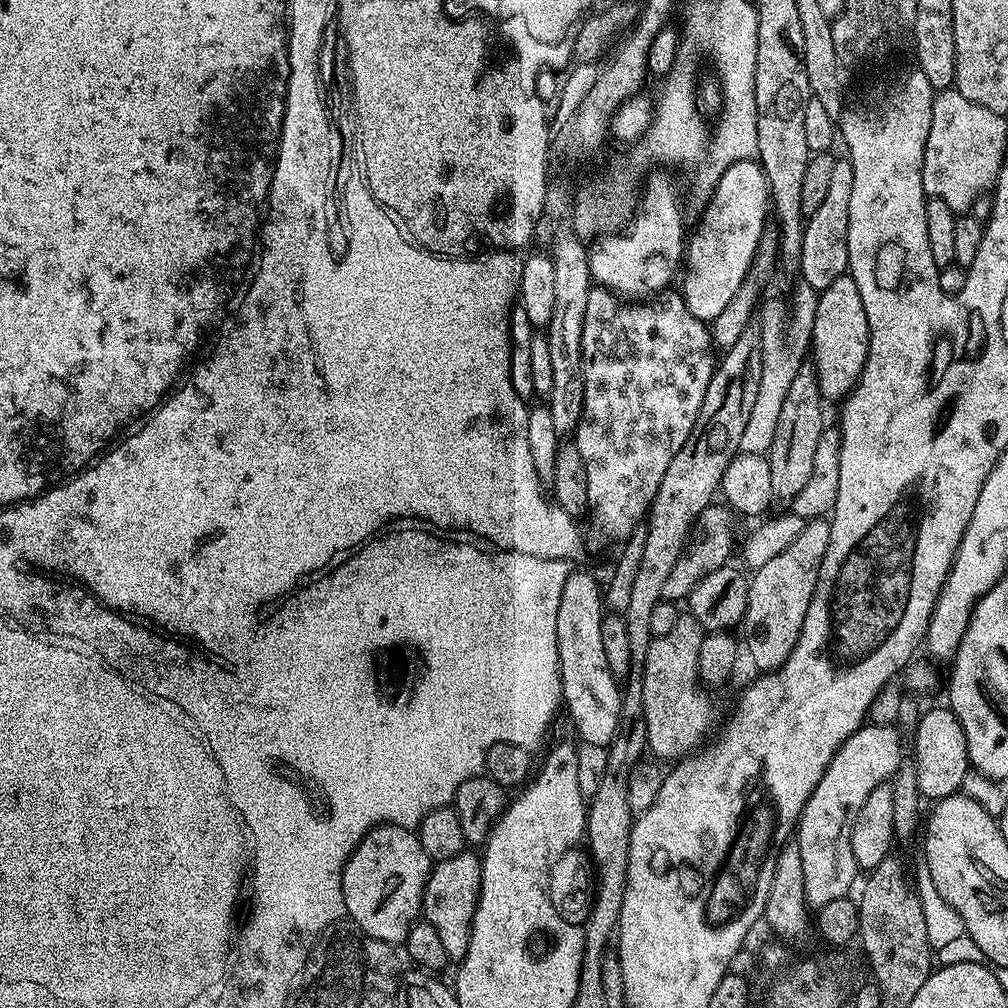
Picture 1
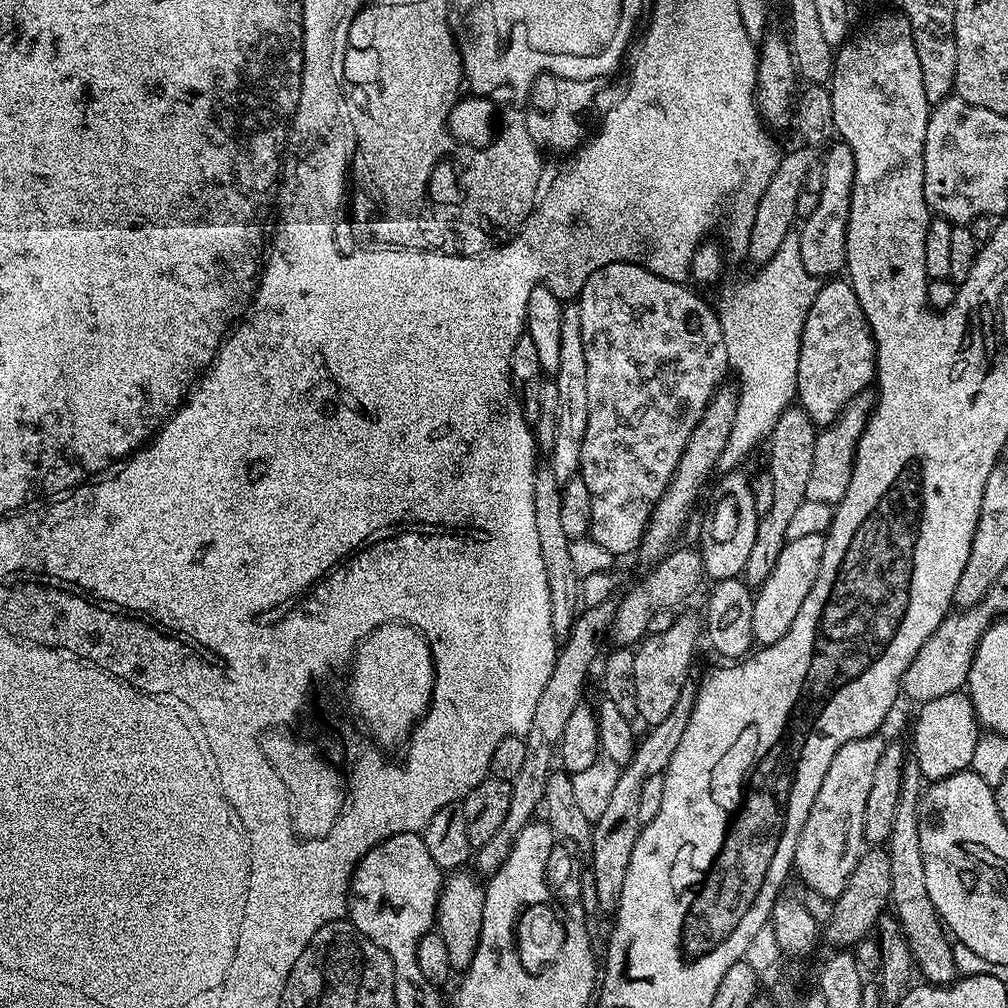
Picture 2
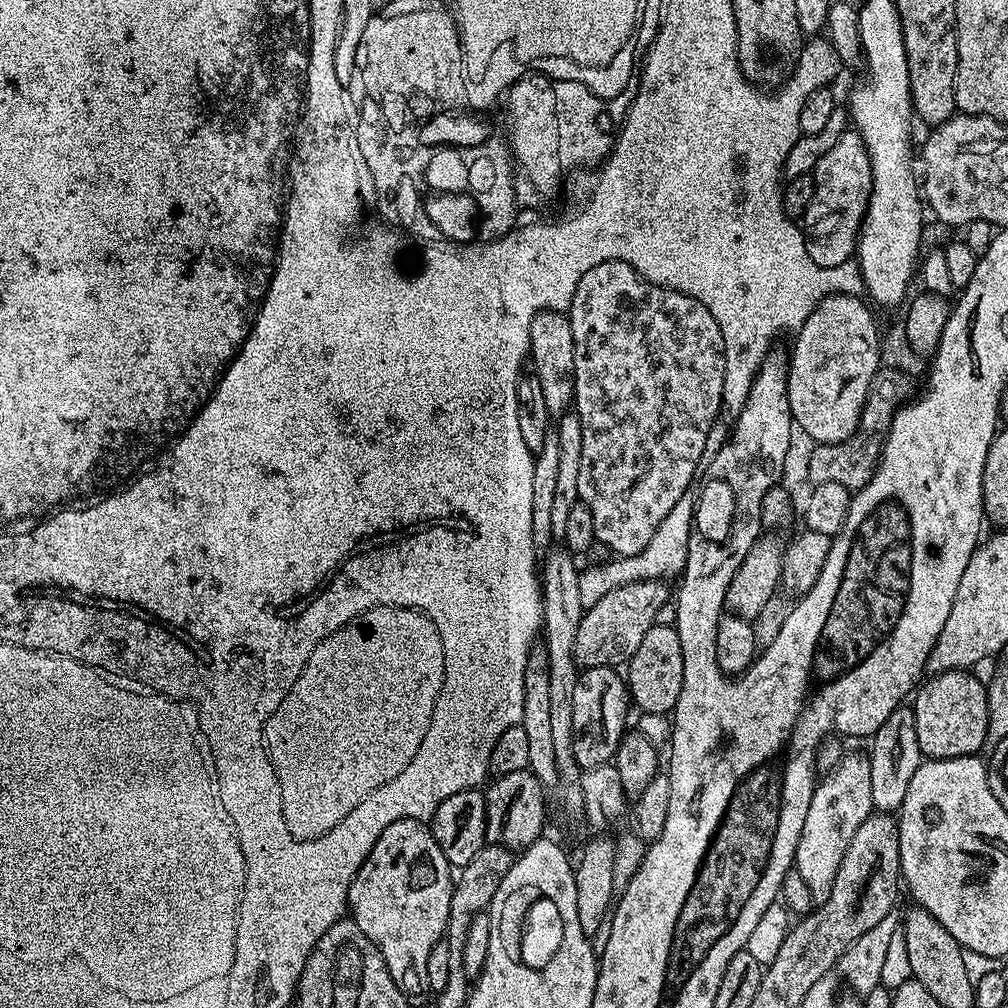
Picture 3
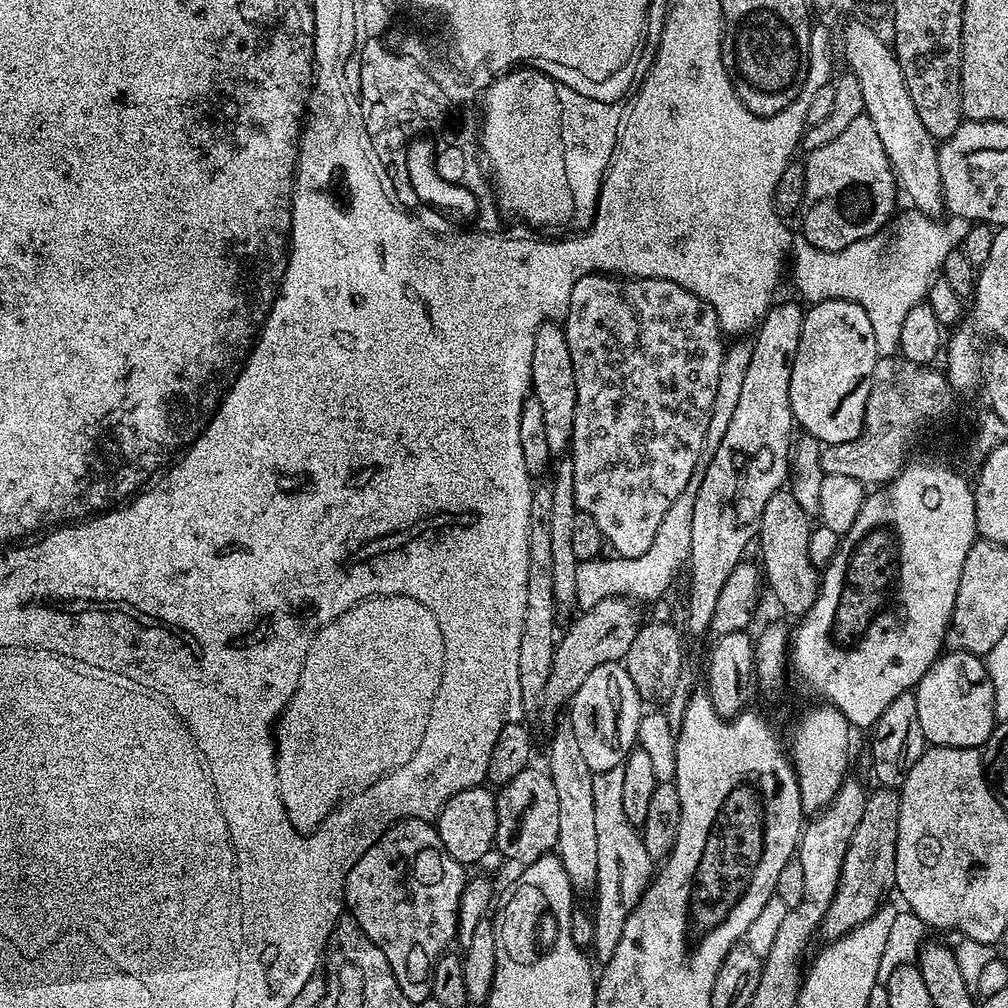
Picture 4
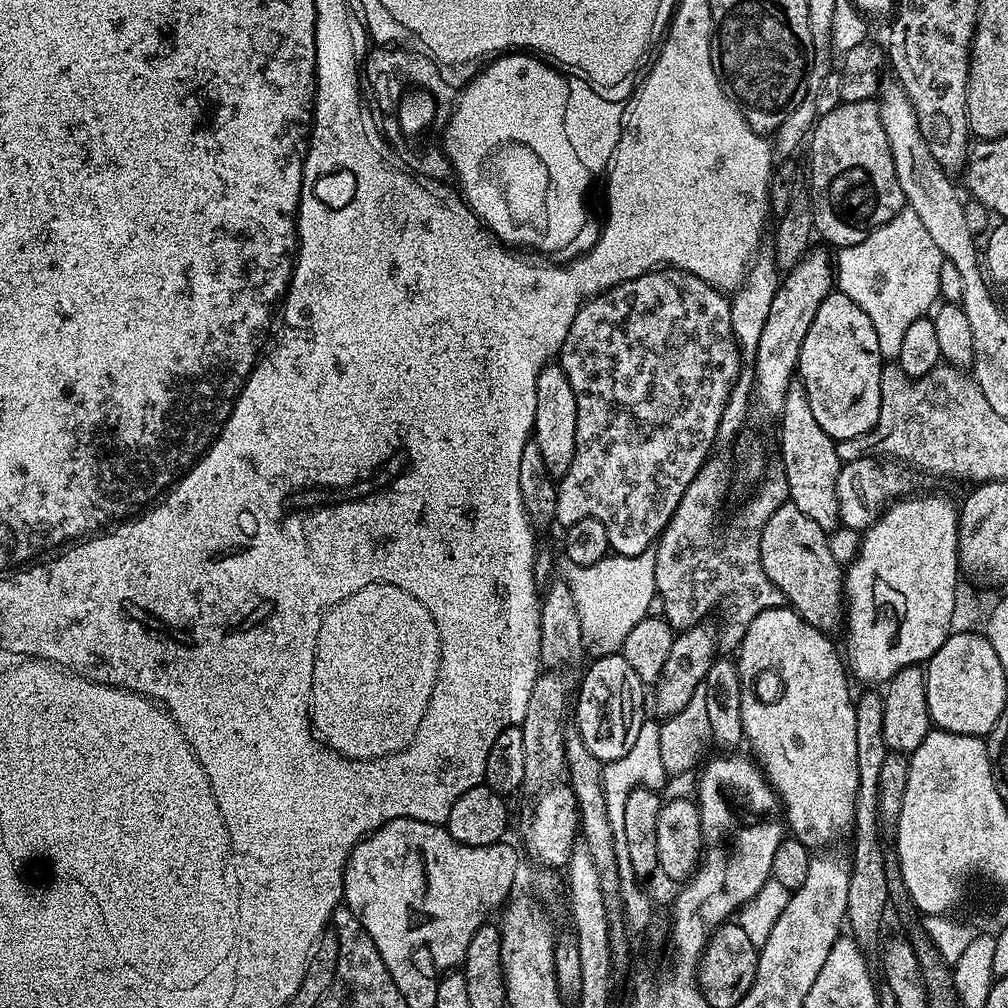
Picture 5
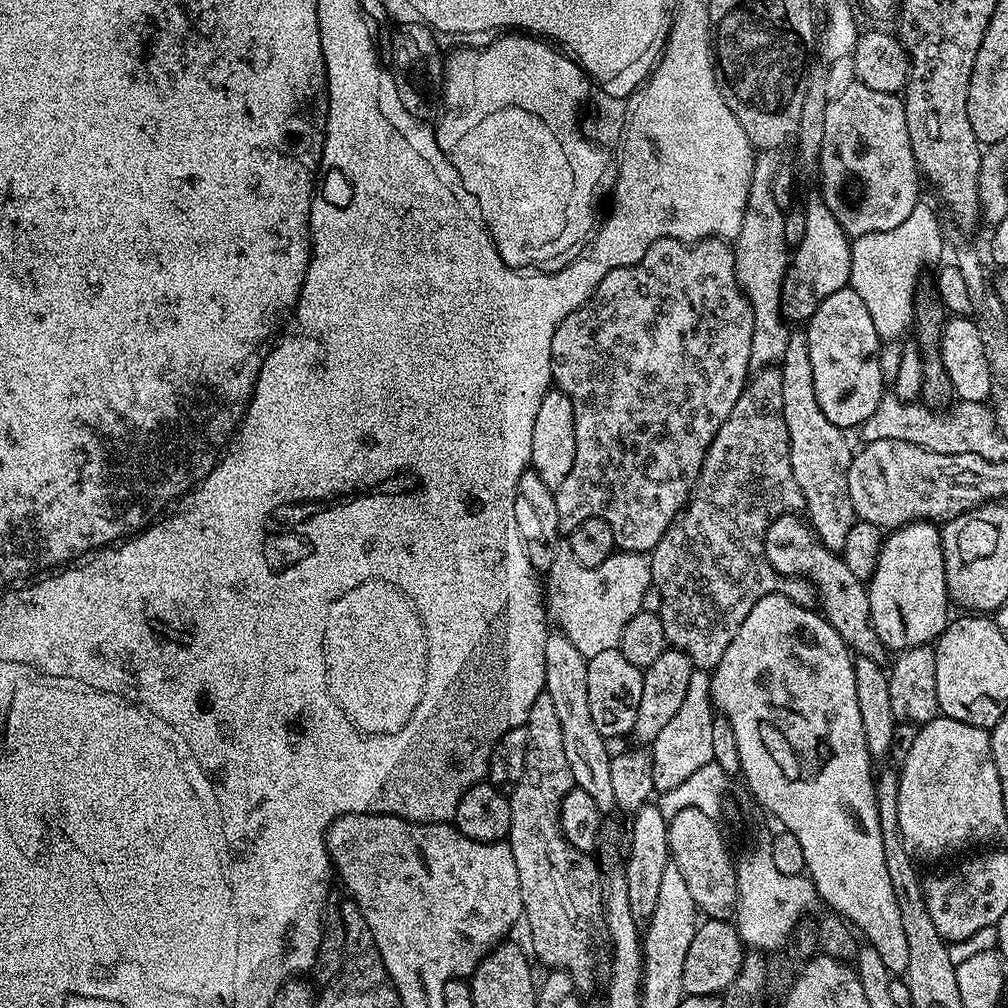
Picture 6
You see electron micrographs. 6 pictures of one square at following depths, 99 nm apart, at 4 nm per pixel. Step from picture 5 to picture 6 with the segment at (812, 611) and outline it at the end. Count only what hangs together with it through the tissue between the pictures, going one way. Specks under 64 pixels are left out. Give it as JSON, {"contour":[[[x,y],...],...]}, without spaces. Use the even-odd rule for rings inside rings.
{"contour":[[[795,513],[780,515],[767,528],[767,534],[764,536],[764,553],[773,571],[782,576],[787,574],[810,576],[820,596],[821,613],[834,626],[849,649],[857,655],[870,658],[876,664],[889,663],[889,649],[881,642],[872,627],[870,600],[865,581],[851,573],[841,555],[824,547],[812,526],[803,517]]]}

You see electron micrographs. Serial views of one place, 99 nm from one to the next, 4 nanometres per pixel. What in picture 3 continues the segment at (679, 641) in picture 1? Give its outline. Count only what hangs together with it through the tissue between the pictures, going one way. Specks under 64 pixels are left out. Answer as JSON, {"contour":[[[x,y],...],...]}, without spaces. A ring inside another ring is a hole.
{"contour":[[[653,624],[650,630],[646,630],[646,638],[642,638],[634,658],[626,665],[626,683],[628,694],[633,705],[639,707],[639,711],[653,712],[658,715],[671,713],[678,702],[678,694],[682,690],[682,646],[678,642],[678,634],[675,627],[667,624]]]}

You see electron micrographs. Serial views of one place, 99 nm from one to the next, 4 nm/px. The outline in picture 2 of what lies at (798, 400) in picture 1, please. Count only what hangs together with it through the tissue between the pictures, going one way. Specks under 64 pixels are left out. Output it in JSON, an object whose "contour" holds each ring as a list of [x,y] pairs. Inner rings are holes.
{"contour":[[[789,406],[778,418],[771,436],[766,441],[768,448],[768,465],[766,471],[774,482],[774,494],[768,510],[760,513],[760,521],[756,523],[756,534],[751,537],[742,560],[742,576],[749,588],[759,588],[774,570],[774,562],[778,554],[782,554],[786,543],[786,526],[791,521],[798,506],[802,506],[806,486],[810,479],[810,466],[814,462],[814,442],[816,441],[817,425],[804,409],[799,406]]]}

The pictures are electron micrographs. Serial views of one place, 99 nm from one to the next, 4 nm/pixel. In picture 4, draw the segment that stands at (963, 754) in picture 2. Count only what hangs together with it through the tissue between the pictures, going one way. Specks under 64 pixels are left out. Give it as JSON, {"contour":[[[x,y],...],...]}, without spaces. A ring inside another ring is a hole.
{"contour":[[[945,651],[916,683],[918,723],[929,745],[938,748],[983,749],[998,719],[995,690],[985,661],[969,652]]]}

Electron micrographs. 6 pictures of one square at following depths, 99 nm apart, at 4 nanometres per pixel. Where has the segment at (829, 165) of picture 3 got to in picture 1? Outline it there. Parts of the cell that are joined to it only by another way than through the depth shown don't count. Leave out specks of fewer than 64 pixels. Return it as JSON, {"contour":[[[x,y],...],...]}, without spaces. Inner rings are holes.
{"contour":[[[846,158],[834,162],[830,187],[818,210],[807,217],[802,234],[802,258],[798,276],[803,283],[822,293],[840,276],[848,272],[848,227],[850,226],[850,189],[854,187],[854,170]]]}

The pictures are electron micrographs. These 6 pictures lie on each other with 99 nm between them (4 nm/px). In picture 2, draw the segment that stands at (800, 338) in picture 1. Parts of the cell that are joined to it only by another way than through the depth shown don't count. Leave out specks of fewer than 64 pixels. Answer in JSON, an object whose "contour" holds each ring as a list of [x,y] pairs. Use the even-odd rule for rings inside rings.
{"contour":[[[789,234],[778,246],[778,254],[770,258],[759,269],[756,280],[748,280],[745,284],[736,284],[724,292],[718,303],[718,315],[722,334],[726,342],[729,369],[740,379],[736,393],[737,412],[734,424],[730,429],[729,440],[722,450],[715,466],[717,473],[737,471],[740,464],[756,447],[763,445],[771,436],[780,415],[796,400],[796,379],[798,378],[798,354],[800,353],[800,335],[808,317],[810,306],[818,291],[817,277],[811,276],[802,266],[802,250],[799,235]]]}

